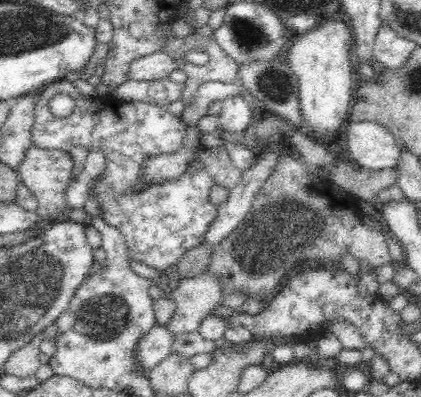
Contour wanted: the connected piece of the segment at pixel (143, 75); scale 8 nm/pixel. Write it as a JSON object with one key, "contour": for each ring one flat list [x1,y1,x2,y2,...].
{"contour":[[161,50,133,61,129,65,129,79,157,81,157,79,169,78,169,75,177,69,181,70,181,60]]}

